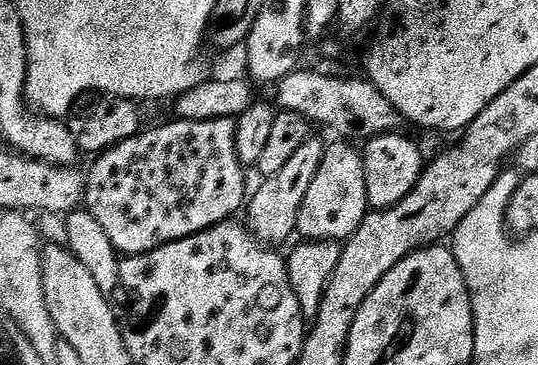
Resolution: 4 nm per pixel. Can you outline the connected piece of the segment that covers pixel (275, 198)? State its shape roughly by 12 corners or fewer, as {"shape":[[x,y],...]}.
{"shape":[[308,139],[250,194],[246,228],[280,247],[299,227],[324,142]]}

